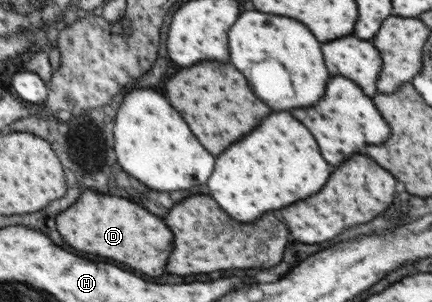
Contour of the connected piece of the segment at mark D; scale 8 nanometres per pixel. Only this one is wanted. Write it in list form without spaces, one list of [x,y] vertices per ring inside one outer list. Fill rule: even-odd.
[[[85,191],[69,209],[57,215],[57,229],[71,247],[109,257],[151,277],[161,277],[165,273],[165,263],[173,251],[173,233],[157,215],[127,199],[93,191]]]

